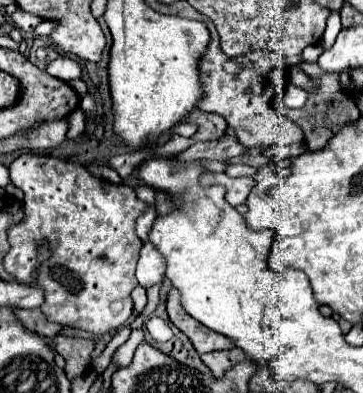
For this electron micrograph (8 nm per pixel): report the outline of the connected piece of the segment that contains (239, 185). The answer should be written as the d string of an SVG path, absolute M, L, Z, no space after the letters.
M207 173L201 177L203 185L213 185L213 183L221 183L227 189L225 199L231 205L241 205L245 203L247 195L251 193L255 181L253 177L229 177L227 173Z

